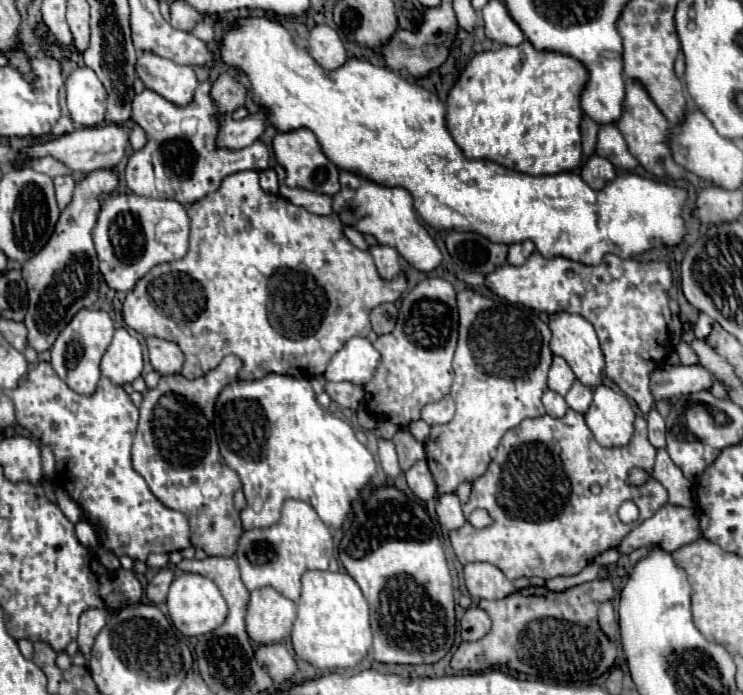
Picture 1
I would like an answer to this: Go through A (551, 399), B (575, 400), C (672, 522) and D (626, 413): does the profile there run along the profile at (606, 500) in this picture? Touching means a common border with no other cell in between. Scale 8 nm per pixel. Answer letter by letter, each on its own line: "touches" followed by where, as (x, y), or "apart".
A: touches (559, 416)
B: touches (575, 410)
C: touches (640, 523)
D: touches (599, 442)

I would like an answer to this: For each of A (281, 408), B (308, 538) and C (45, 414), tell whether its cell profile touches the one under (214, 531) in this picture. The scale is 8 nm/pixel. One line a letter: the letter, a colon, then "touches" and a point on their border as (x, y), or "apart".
A: touches (217, 440)
B: touches (237, 544)
C: touches (148, 485)

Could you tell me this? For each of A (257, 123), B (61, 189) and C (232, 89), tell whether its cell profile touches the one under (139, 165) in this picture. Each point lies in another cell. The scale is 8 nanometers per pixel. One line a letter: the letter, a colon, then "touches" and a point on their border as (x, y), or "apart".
A: touches (229, 148)
B: apart
C: touches (214, 102)

